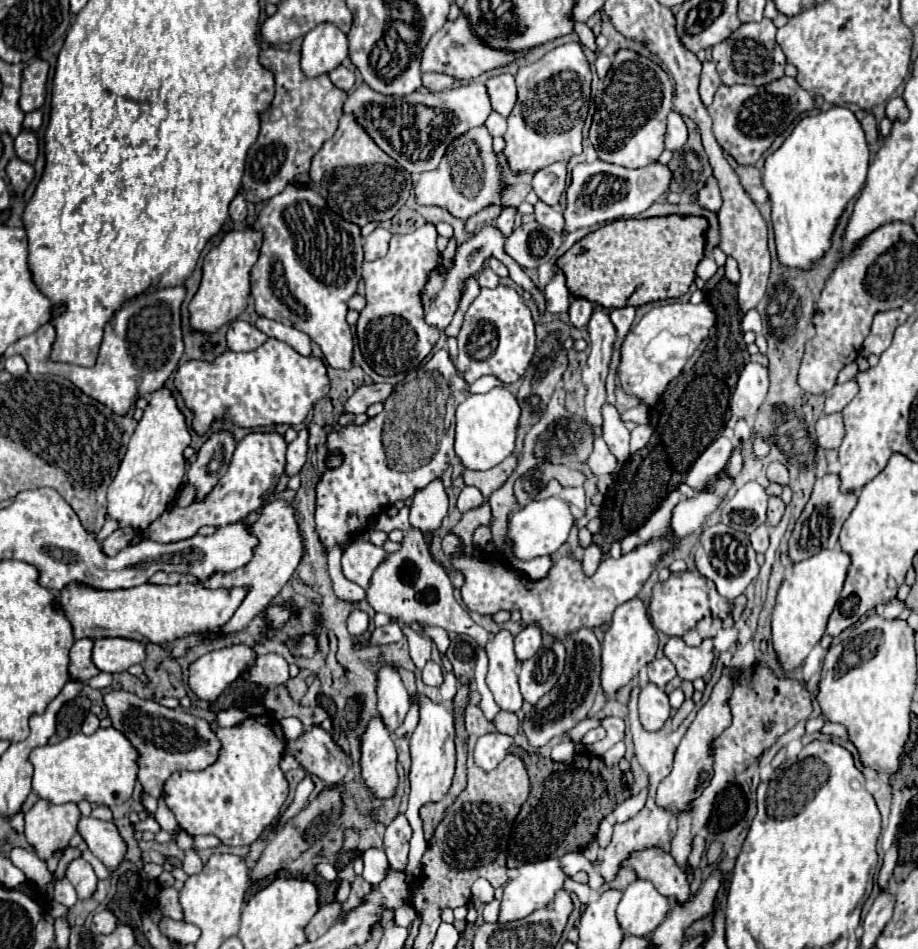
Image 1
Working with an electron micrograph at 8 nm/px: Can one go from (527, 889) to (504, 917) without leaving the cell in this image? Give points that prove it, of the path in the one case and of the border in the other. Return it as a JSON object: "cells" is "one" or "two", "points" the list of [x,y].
{"cells":"one","points":[[517,903]]}

